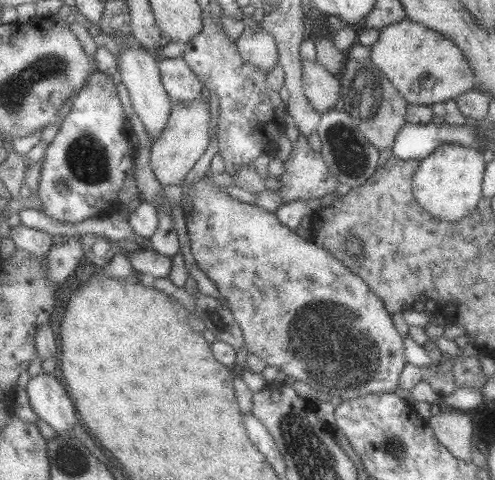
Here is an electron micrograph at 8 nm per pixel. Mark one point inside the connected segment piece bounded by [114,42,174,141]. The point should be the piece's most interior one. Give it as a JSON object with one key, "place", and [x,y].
{"place":[139,70]}

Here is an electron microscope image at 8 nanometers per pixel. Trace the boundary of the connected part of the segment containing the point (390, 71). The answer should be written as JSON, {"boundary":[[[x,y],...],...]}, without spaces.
{"boundary":[[[408,18],[380,29],[370,60],[410,103],[434,105],[456,99],[476,86],[476,75],[461,48],[443,34]]]}

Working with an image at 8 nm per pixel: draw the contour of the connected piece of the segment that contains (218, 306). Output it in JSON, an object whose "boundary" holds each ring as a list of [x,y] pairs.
{"boundary":[[[190,276],[183,288],[196,298],[196,306],[192,312],[205,322],[216,339],[232,345],[237,351],[246,348],[242,329],[228,306],[224,306],[217,298],[200,293],[198,282]]]}

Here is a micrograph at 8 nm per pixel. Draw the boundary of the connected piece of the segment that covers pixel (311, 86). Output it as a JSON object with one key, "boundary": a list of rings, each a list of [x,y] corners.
{"boundary":[[[301,60],[304,80],[304,94],[310,104],[322,115],[330,108],[339,107],[341,81],[318,62]]]}

